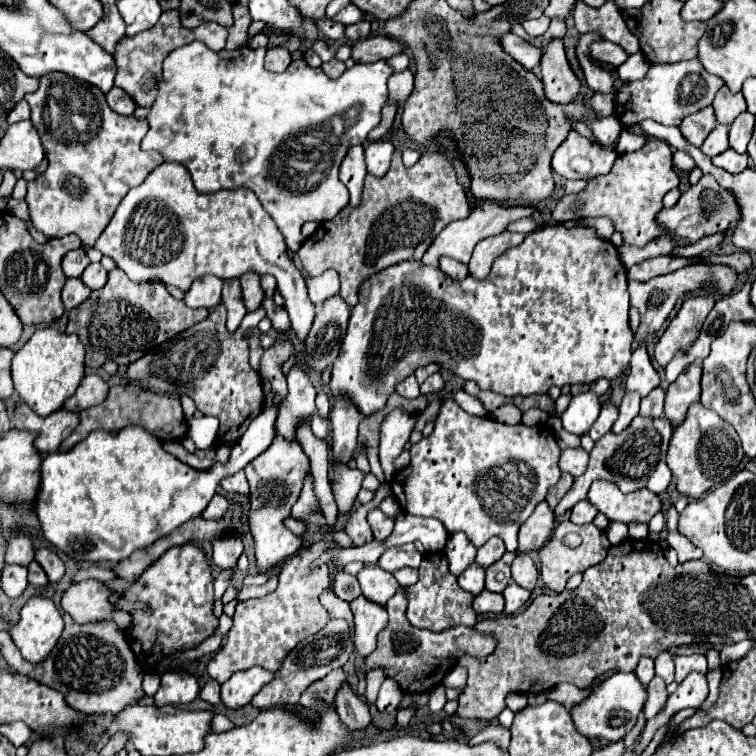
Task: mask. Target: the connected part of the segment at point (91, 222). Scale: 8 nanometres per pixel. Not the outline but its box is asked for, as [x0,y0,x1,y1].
[25,72,163,246]

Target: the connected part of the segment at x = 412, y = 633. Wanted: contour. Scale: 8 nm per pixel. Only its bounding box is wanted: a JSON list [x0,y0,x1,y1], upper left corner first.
[365,588,497,694]

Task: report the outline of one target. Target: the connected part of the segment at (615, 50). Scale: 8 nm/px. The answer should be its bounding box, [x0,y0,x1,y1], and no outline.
[591,40,627,68]

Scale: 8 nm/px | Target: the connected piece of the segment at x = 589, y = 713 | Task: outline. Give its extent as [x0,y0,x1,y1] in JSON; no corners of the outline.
[571,672,647,740]

